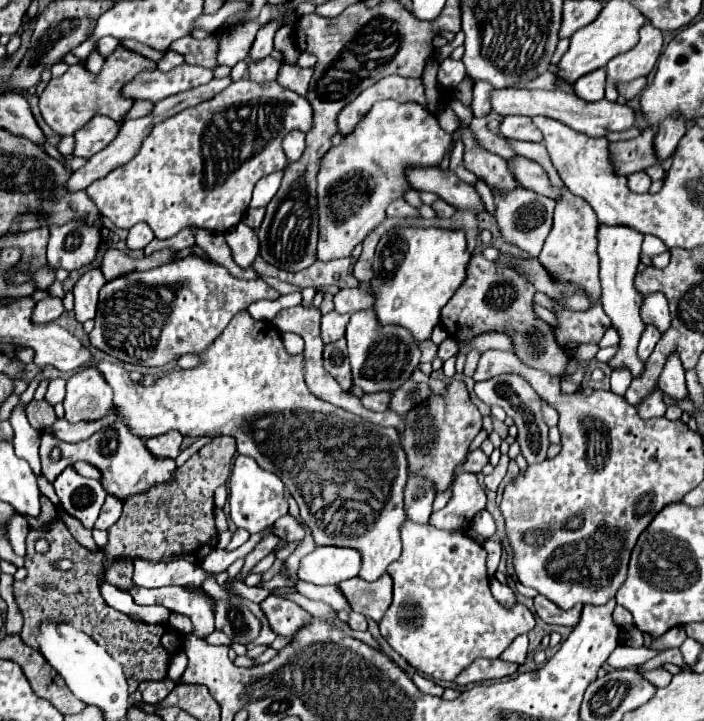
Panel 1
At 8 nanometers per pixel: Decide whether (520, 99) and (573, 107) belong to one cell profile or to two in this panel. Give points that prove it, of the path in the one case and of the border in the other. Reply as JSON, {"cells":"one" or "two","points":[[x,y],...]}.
{"cells":"one","points":[[547,100]]}

